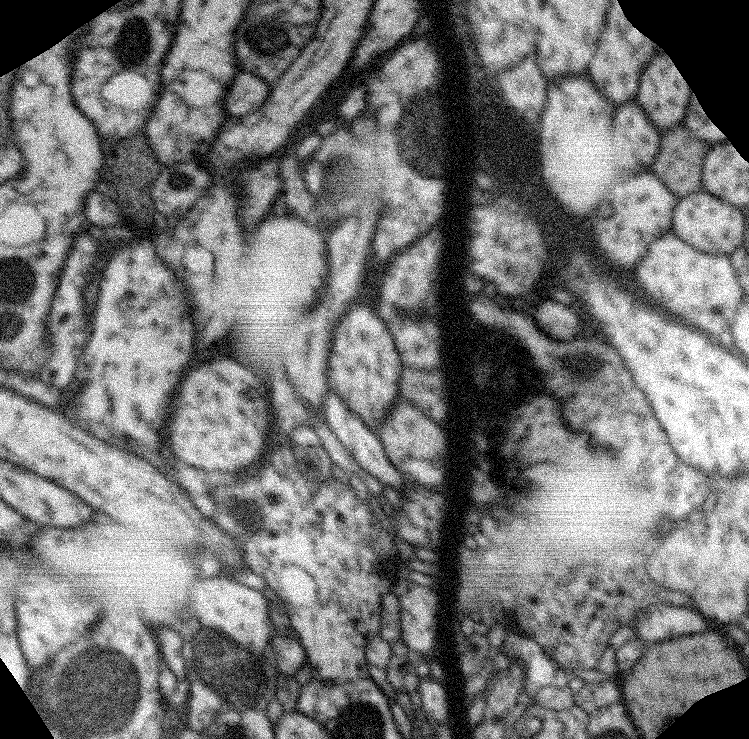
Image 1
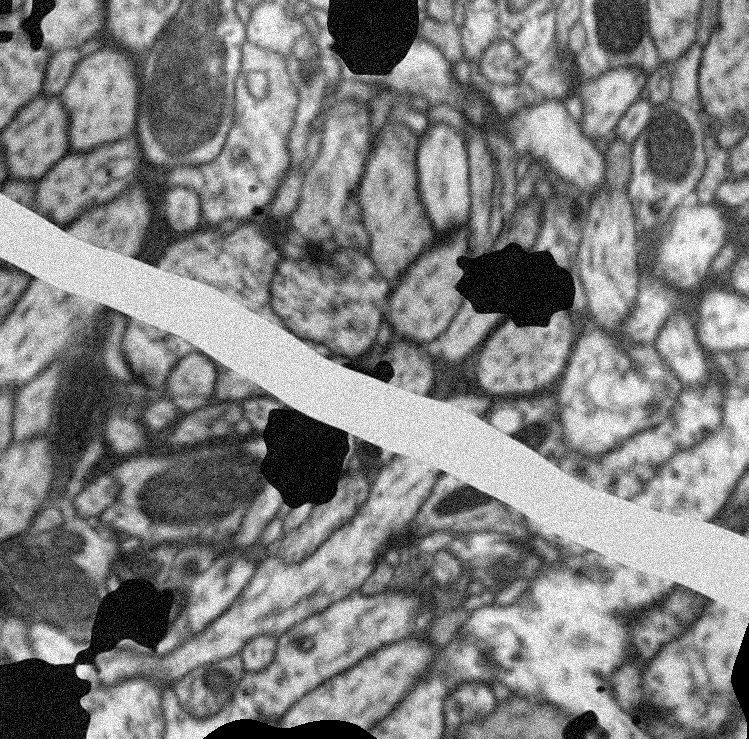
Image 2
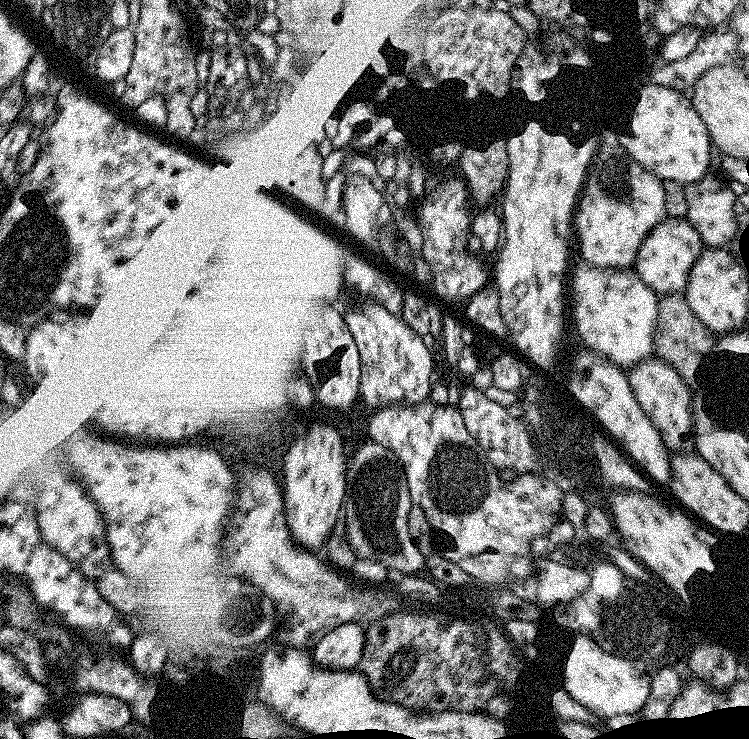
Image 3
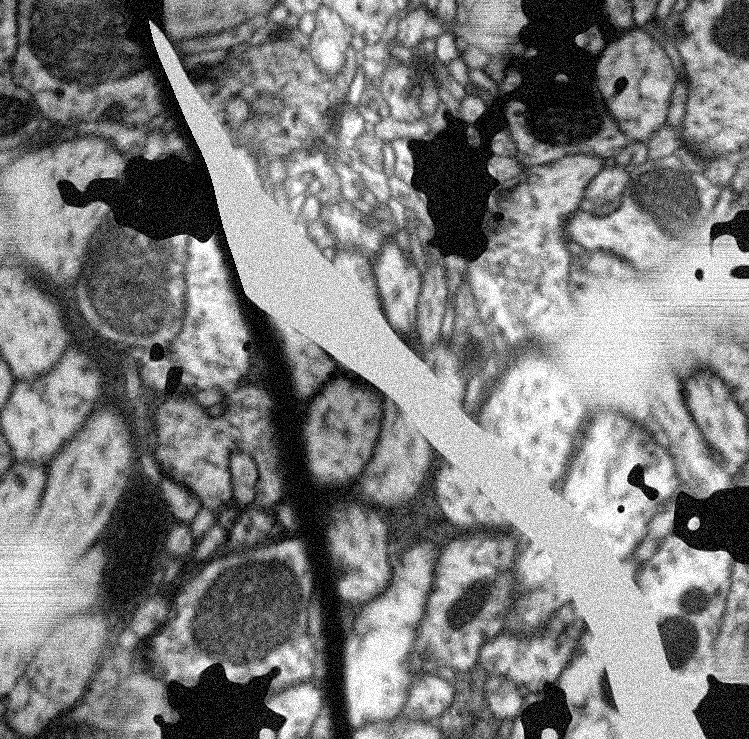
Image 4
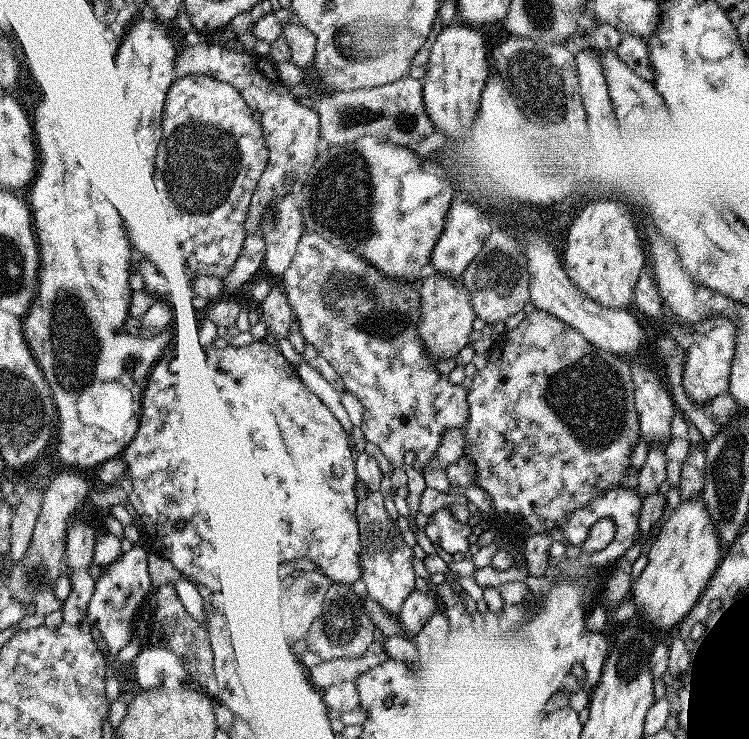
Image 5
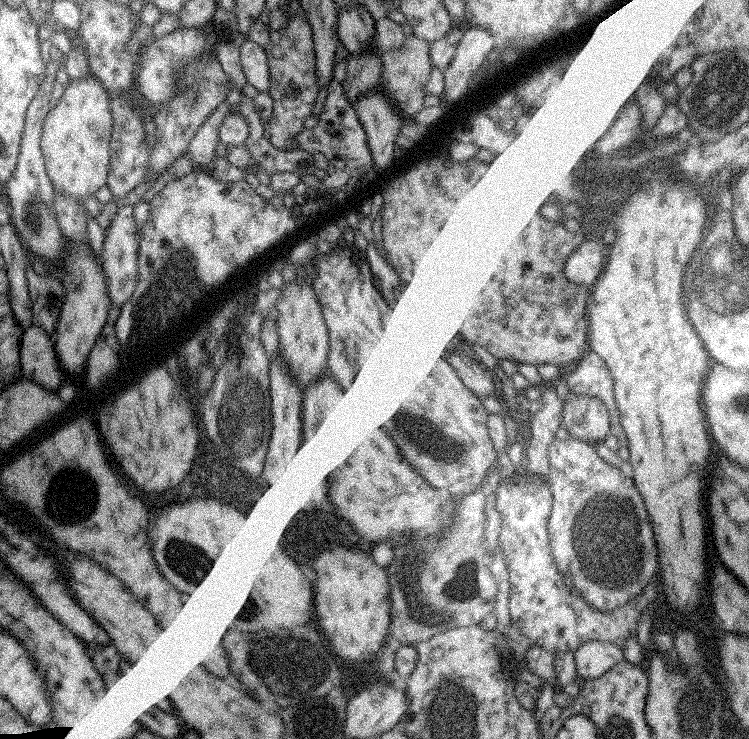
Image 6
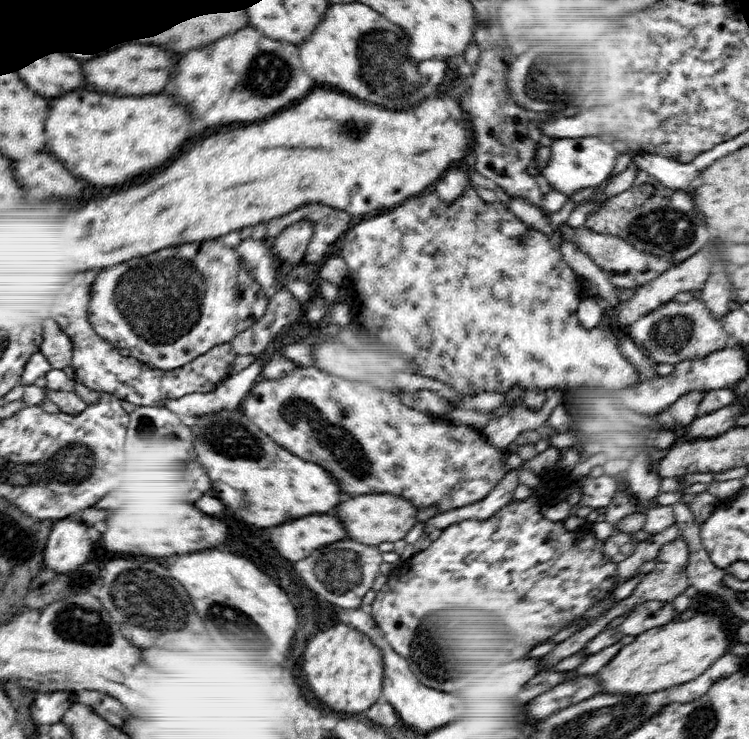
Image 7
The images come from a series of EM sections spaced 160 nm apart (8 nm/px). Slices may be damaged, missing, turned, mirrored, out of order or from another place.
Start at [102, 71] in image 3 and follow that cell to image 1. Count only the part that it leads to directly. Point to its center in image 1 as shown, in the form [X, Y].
[437, 701]

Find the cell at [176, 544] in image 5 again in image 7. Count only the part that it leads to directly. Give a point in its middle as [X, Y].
[473, 289]

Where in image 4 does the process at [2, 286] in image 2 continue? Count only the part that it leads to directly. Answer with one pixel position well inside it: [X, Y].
[11, 512]

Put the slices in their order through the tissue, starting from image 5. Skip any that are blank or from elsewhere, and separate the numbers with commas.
5, 7, 6, 3, 1, 4, 2

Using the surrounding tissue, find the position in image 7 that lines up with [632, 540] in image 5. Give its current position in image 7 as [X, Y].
[607, 635]

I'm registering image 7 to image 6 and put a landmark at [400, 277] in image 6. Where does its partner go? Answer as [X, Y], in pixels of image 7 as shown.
[432, 375]

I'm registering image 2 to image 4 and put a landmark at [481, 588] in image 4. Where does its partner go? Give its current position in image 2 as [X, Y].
[456, 499]

